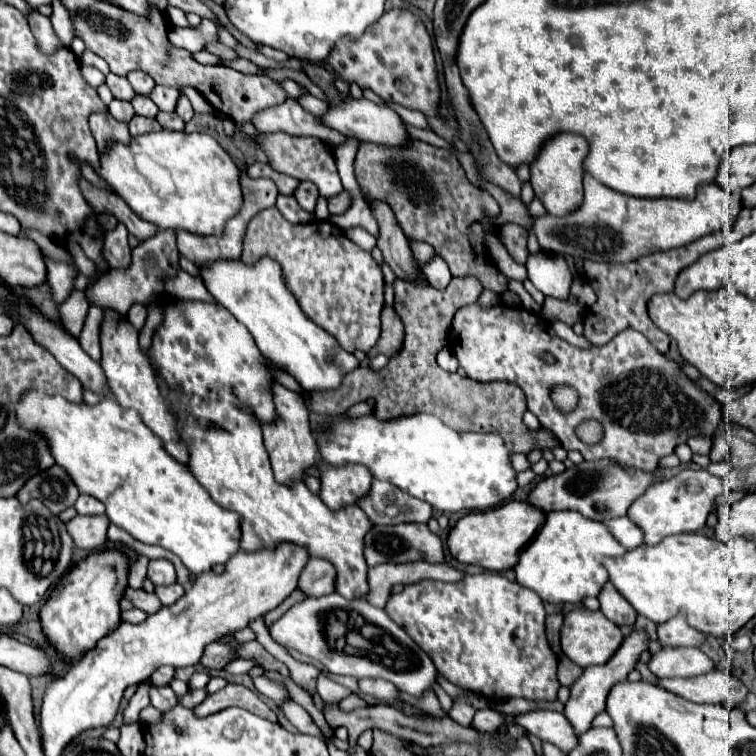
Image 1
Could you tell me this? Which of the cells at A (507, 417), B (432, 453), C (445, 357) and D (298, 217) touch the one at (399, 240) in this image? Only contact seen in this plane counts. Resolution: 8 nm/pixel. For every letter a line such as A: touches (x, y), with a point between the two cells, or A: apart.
A: touches (409, 280)
B: apart
C: apart
D: apart

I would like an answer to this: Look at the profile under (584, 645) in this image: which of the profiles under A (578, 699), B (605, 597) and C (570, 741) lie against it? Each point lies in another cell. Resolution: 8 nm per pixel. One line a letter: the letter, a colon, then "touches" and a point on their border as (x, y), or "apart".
A: touches (608, 659)
B: touches (607, 618)
C: apart

